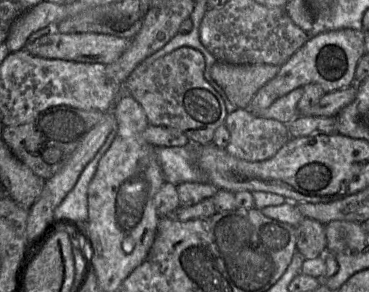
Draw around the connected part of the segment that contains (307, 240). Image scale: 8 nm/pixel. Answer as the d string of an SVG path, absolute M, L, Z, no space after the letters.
M305 217L296 227L296 249L305 259L324 255L327 247L325 224Z

